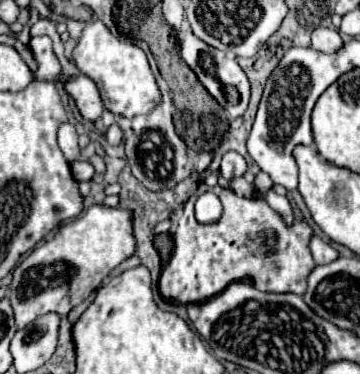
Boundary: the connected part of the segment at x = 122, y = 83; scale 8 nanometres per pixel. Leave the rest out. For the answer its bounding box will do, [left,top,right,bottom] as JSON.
[73,22,163,118]

